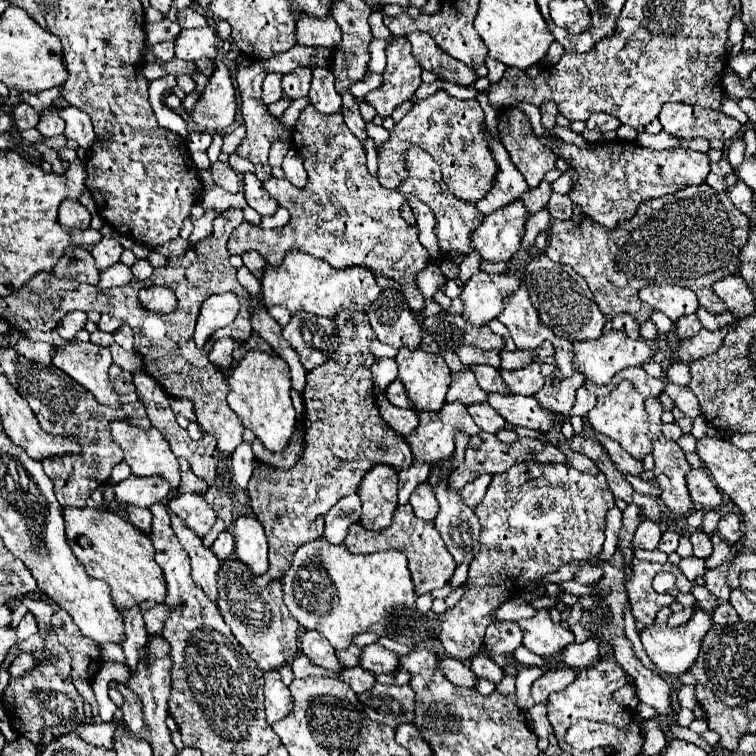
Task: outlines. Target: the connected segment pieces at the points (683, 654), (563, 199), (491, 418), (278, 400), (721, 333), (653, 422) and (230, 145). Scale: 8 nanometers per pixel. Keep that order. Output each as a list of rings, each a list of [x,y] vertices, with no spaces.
[[[696,607],[694,615],[686,623],[682,623],[678,627],[670,627],[668,623],[660,625],[658,621],[654,621],[652,625],[648,625],[640,631],[640,639],[642,639],[644,651],[648,653],[650,661],[658,669],[662,669],[664,673],[670,673],[670,675],[678,675],[678,673],[684,673],[696,661],[696,657],[700,653],[700,643],[710,627],[712,627],[712,613]]]
[[[552,193],[550,201],[548,201],[548,207],[550,207],[550,215],[554,219],[570,219],[572,217],[572,199],[570,195],[560,195],[560,193]]]
[[[474,403],[474,405],[468,405],[468,413],[470,417],[474,419],[474,423],[486,431],[486,433],[498,433],[504,429],[506,425],[506,419],[498,413],[494,413],[494,409],[490,409],[488,403]]]
[[[248,351],[244,359],[234,367],[228,377],[228,403],[238,413],[244,427],[252,429],[264,447],[270,451],[282,451],[294,429],[294,407],[290,399],[290,371],[288,363],[278,353]]]
[[[732,321],[730,325],[716,329],[716,331],[700,329],[694,337],[682,339],[678,349],[672,355],[672,361],[696,361],[696,359],[716,353],[718,347],[722,345],[722,339],[726,337],[726,333],[730,333],[730,329],[734,329],[736,325],[738,325],[738,321]]]
[[[648,397],[646,399],[646,411],[648,411],[648,423],[650,423],[650,433],[652,433],[652,439],[654,439],[654,475],[662,487],[662,495],[660,495],[660,501],[668,507],[668,511],[672,513],[682,513],[682,515],[688,515],[688,511],[694,507],[690,495],[688,495],[688,489],[686,489],[686,479],[684,475],[690,471],[690,463],[686,461],[684,457],[684,451],[678,447],[678,443],[674,441],[668,441],[664,435],[662,435],[662,403],[660,403],[660,397]]]
[[[240,125],[238,129],[234,129],[232,133],[228,133],[228,135],[224,135],[224,145],[222,145],[222,151],[224,153],[228,153],[228,155],[232,155],[234,153],[234,149],[242,143],[242,139],[246,137],[246,131],[244,131],[244,125]]]

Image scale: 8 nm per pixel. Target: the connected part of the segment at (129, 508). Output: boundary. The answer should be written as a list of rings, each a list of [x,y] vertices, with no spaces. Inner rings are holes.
[[[126,505],[126,515],[130,519],[130,523],[134,523],[140,531],[150,533],[150,525],[152,525],[152,513],[148,507],[136,507],[136,505]]]

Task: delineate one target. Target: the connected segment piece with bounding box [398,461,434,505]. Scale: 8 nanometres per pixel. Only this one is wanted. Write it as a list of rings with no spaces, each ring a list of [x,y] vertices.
[[[412,461],[412,465],[408,469],[404,469],[400,473],[400,493],[398,493],[398,503],[400,505],[406,505],[408,499],[410,499],[410,493],[422,483],[428,479],[430,471],[434,469],[434,463],[430,461]]]

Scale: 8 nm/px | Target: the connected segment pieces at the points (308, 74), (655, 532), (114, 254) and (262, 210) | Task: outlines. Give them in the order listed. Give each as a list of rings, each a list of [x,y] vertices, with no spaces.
[[[302,65],[302,67],[294,69],[292,73],[282,77],[284,95],[290,97],[290,99],[298,99],[298,97],[308,95],[310,81],[312,81],[312,69],[308,65]]]
[[[642,521],[638,525],[638,529],[636,529],[636,533],[634,533],[632,547],[634,549],[652,551],[660,543],[660,537],[662,537],[662,531],[660,531],[660,527],[654,521]]]
[[[106,237],[90,249],[90,253],[94,255],[96,265],[98,265],[100,271],[118,263],[122,251],[124,251],[124,247],[120,243],[116,243],[116,239],[106,239]]]
[[[244,173],[244,197],[252,209],[256,209],[262,217],[272,215],[278,207],[274,197],[264,189],[264,185],[254,177],[254,173]]]

